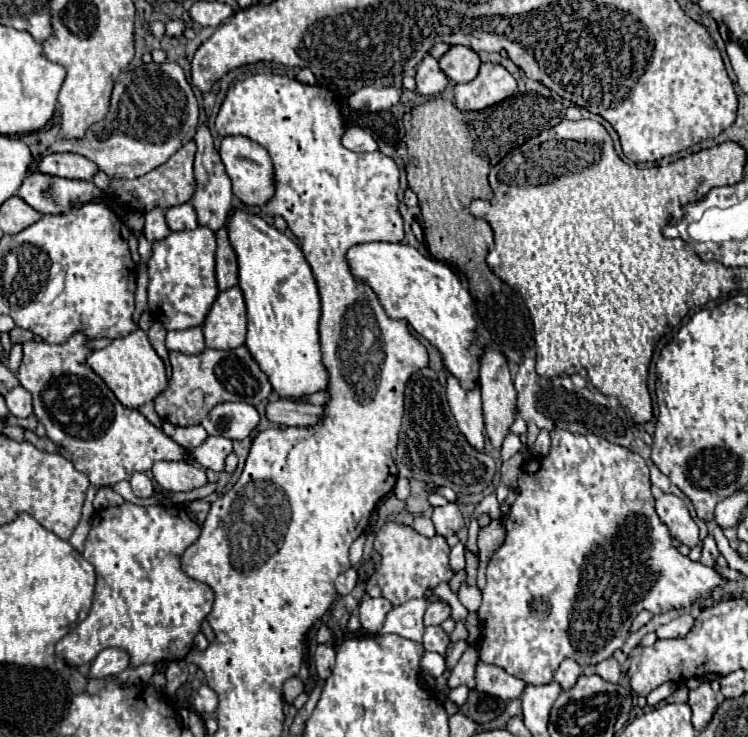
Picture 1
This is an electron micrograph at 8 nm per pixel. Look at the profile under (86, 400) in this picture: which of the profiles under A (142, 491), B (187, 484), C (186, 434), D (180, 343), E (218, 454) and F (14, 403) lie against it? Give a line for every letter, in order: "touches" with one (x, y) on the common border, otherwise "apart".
A: touches (135, 472)
B: touches (172, 460)
C: touches (172, 439)
D: apart
E: touches (192, 456)
F: touches (31, 396)

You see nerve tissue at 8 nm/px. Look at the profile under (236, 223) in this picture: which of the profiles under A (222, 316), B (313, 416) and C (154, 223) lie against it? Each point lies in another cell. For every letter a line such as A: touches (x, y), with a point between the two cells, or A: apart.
A: touches (246, 312)
B: touches (290, 399)
C: apart

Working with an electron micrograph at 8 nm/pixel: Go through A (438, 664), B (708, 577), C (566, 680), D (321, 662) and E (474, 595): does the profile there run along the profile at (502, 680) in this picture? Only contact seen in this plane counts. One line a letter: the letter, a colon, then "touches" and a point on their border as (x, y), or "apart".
A: apart
B: touches (503, 669)
C: apart
D: apart
E: apart

